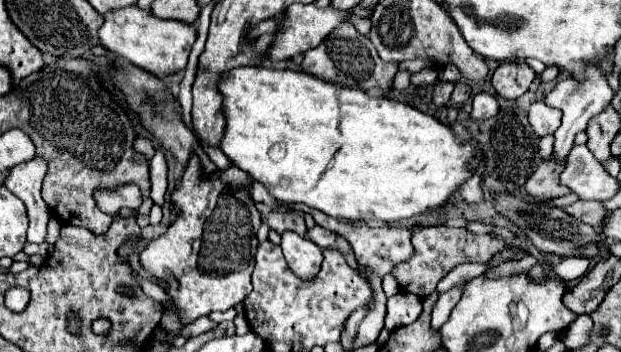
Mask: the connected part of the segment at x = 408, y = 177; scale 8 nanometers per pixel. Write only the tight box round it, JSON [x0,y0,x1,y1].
[217,65,479,223]

